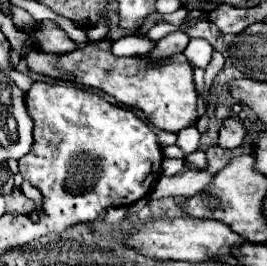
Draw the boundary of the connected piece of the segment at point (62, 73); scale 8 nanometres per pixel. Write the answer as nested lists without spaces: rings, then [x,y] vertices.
[[[101,40],[69,54],[45,54],[41,50],[31,50],[27,54],[27,64],[33,72],[41,72],[51,78],[91,84],[93,88],[99,88],[113,96],[119,104],[143,110],[147,120],[159,130],[177,134],[179,130],[189,128],[197,122],[197,92],[193,82],[193,66],[185,58],[185,54],[177,54],[173,58],[153,64],[147,62],[137,74],[127,76],[127,58],[113,58],[109,46],[111,40]]]

